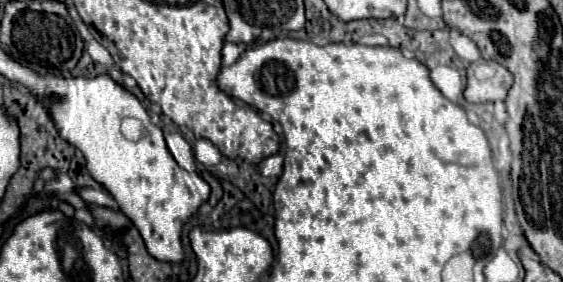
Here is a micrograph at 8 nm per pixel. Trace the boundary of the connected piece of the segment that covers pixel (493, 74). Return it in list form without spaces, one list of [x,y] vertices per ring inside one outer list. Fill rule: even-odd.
[[[481,58],[467,68],[465,100],[473,104],[505,100],[511,82],[513,82],[513,74],[505,66]]]

